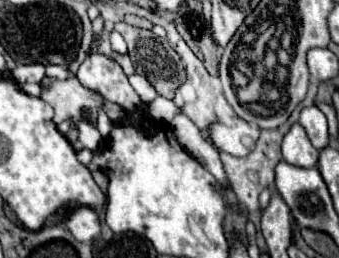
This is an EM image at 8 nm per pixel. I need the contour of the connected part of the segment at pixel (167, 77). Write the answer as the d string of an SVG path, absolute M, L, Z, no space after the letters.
M115 23L113 27L115 31L121 33L121 37L125 39L127 47L129 47L129 57L131 57L131 63L135 67L135 71L139 75L147 75L149 83L155 87L157 95L165 97L165 99L173 99L175 97L175 91L177 87L185 81L185 69L181 65L181 59L179 55L175 53L173 47L169 47L169 43L161 37L155 37L151 31L147 29L137 29L137 27L131 27L127 23Z

